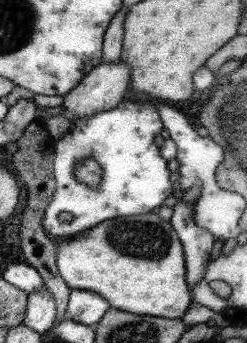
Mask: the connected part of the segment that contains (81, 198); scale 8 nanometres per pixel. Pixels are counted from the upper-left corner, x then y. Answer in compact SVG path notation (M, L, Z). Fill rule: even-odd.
M123 100L111 110L91 114L89 118L77 118L71 124L63 137L54 140L52 174L55 189L41 223L51 238L63 240L65 236L87 230L113 216L147 214L155 206L160 207L167 196L173 195L167 161L161 158L153 143L153 138L163 130L155 105L137 105ZM89 157L101 168L101 181L95 187L73 179L75 164ZM63 212L71 216L71 220L59 220L59 214Z

